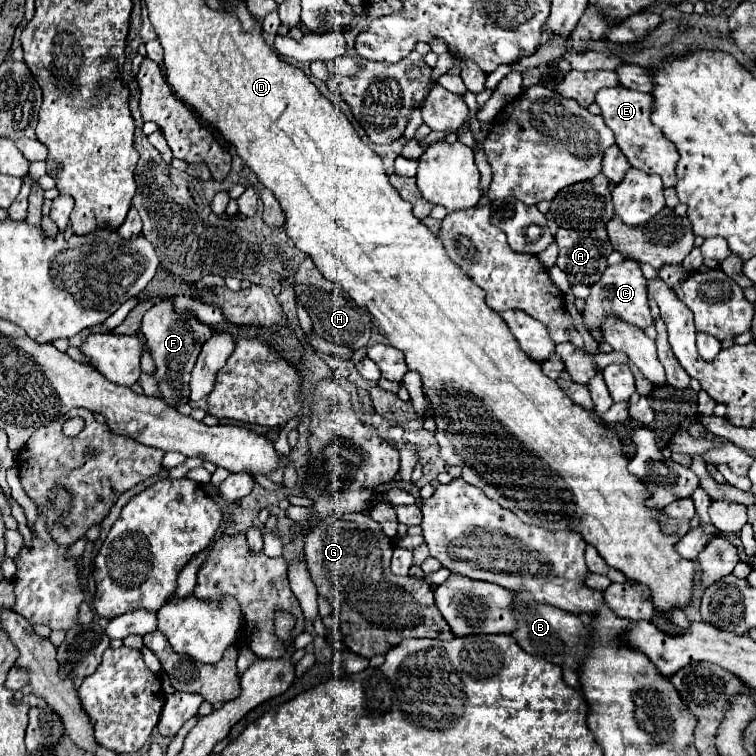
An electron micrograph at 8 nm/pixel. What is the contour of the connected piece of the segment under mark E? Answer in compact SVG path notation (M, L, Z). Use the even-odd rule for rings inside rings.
M615 86L615 88L601 88L597 92L595 102L601 108L603 120L611 126L611 130L615 134L615 144L627 156L629 164L637 170L647 172L647 174L659 174L665 188L675 188L675 184L677 184L675 166L677 166L677 160L679 160L679 152L663 136L663 132L651 122L653 96L637 92L637 90L623 88L623 86Z

